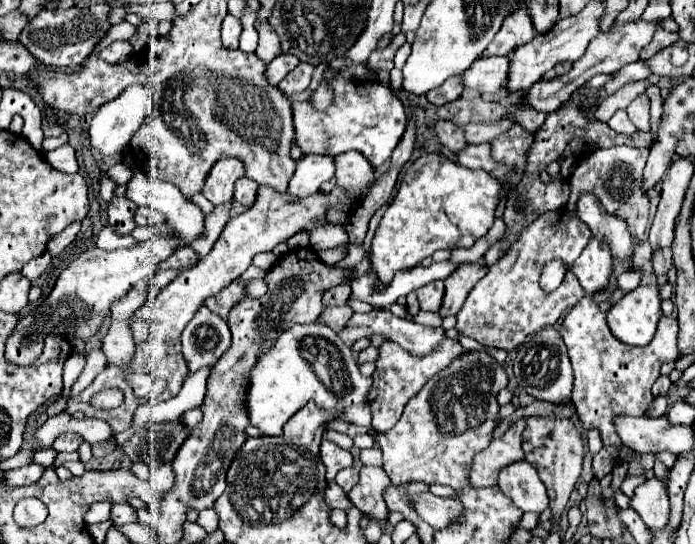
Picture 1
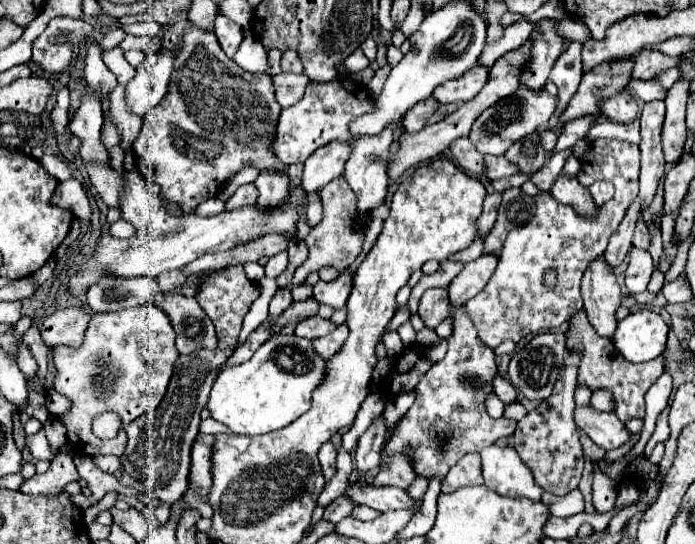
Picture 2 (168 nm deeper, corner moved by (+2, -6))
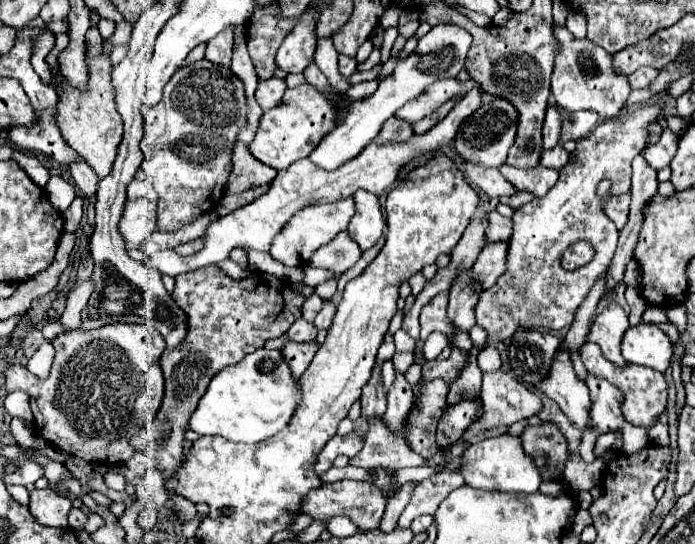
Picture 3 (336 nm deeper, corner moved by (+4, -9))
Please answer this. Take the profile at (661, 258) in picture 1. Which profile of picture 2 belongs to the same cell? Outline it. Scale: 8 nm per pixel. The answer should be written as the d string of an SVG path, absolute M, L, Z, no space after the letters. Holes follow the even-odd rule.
M639 215L639 221L637 221L635 235L633 235L633 245L637 249L643 249L643 251L649 251L649 245L651 245L651 233L649 233L649 227L645 225L641 215Z

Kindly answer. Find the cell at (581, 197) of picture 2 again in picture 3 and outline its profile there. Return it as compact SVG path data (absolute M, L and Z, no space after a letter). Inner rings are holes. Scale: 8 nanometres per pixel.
M503 164L499 168L499 172L517 190L525 190L525 192L531 192L535 196L545 196L559 178L559 170L551 170L551 168L545 168L541 164L535 168L529 168L529 170L521 170L521 168L513 168L509 164Z

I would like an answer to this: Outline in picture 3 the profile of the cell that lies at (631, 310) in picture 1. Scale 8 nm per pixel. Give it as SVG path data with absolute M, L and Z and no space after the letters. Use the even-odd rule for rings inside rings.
M641 322L639 326L633 326L625 332L621 350L627 362L649 366L657 372L665 372L671 362L673 344L657 324Z

